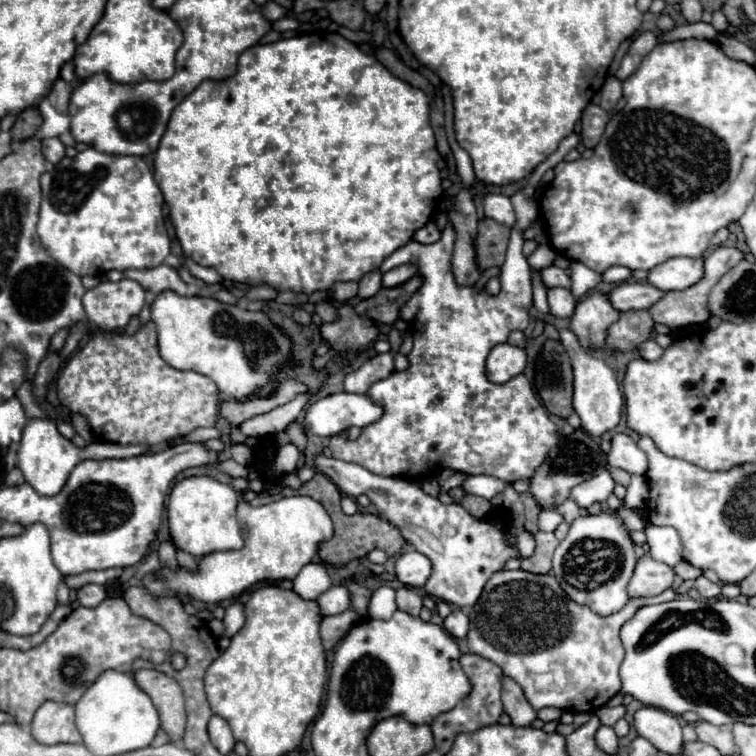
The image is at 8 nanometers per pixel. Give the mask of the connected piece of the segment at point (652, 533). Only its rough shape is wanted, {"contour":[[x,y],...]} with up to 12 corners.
{"contour":[[647,527],[649,555],[675,567],[683,559],[673,527]]}

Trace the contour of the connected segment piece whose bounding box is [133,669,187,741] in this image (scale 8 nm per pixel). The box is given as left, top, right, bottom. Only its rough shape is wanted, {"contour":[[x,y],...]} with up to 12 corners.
{"contour":[[155,669],[135,683],[159,711],[169,741],[185,733],[185,697],[179,683]]}

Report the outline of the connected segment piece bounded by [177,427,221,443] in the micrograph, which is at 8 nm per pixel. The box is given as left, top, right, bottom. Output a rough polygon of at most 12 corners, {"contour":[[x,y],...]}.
{"contour":[[197,429],[189,437],[177,439],[183,441],[207,441],[221,437],[221,431],[215,429]]}

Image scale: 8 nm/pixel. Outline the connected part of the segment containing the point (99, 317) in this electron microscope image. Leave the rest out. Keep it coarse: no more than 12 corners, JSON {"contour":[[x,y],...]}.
{"contour":[[133,279],[103,281],[83,297],[87,321],[123,329],[145,305]]}

